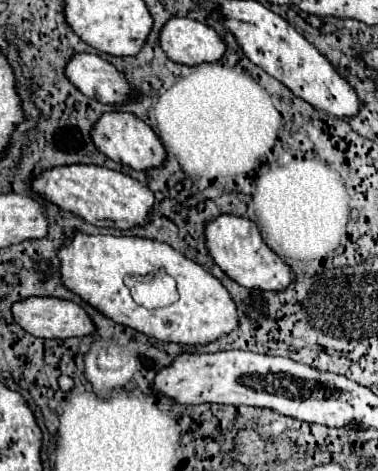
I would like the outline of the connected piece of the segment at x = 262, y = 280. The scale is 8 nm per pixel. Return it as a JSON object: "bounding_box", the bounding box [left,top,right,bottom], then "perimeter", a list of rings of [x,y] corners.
{"bounding_box":[205,215,293,293],"perimeter":[[[221,215],[215,221],[207,223],[205,233],[207,233],[207,249],[213,261],[235,283],[247,289],[263,289],[263,291],[273,291],[273,293],[279,293],[279,289],[287,289],[287,285],[291,285],[293,281],[291,267],[263,243],[259,229],[253,221],[235,217],[235,215]]]}

